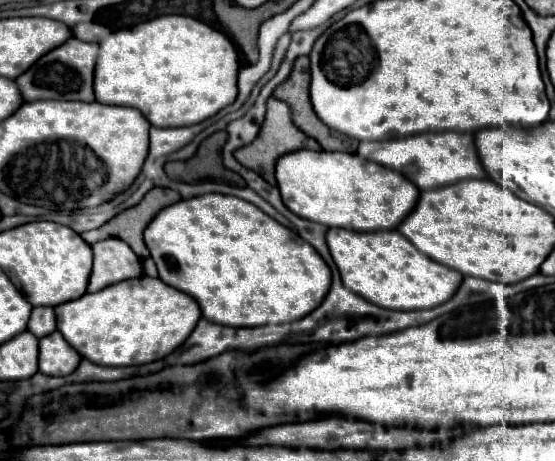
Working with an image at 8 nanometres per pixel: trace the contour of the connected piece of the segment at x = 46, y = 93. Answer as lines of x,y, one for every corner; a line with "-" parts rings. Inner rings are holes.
75,37
69,39
69,43
63,43
61,47
49,51
29,71
25,71
25,75
17,77
17,85
21,87
25,101
37,101
37,99
95,101
93,73
95,73
97,53
99,53
97,43
85,43
85,41
75,39

